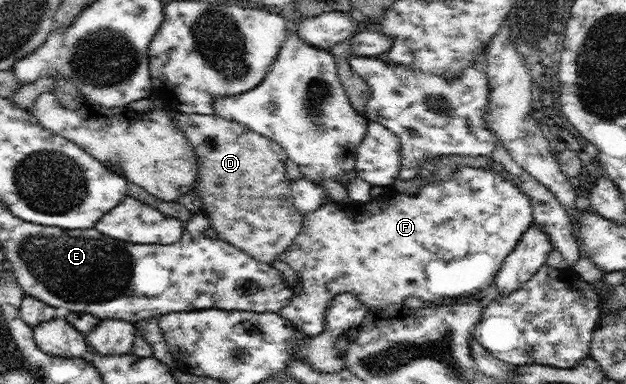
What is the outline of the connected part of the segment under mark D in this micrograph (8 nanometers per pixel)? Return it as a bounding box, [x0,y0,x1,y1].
[175,113,304,263]

